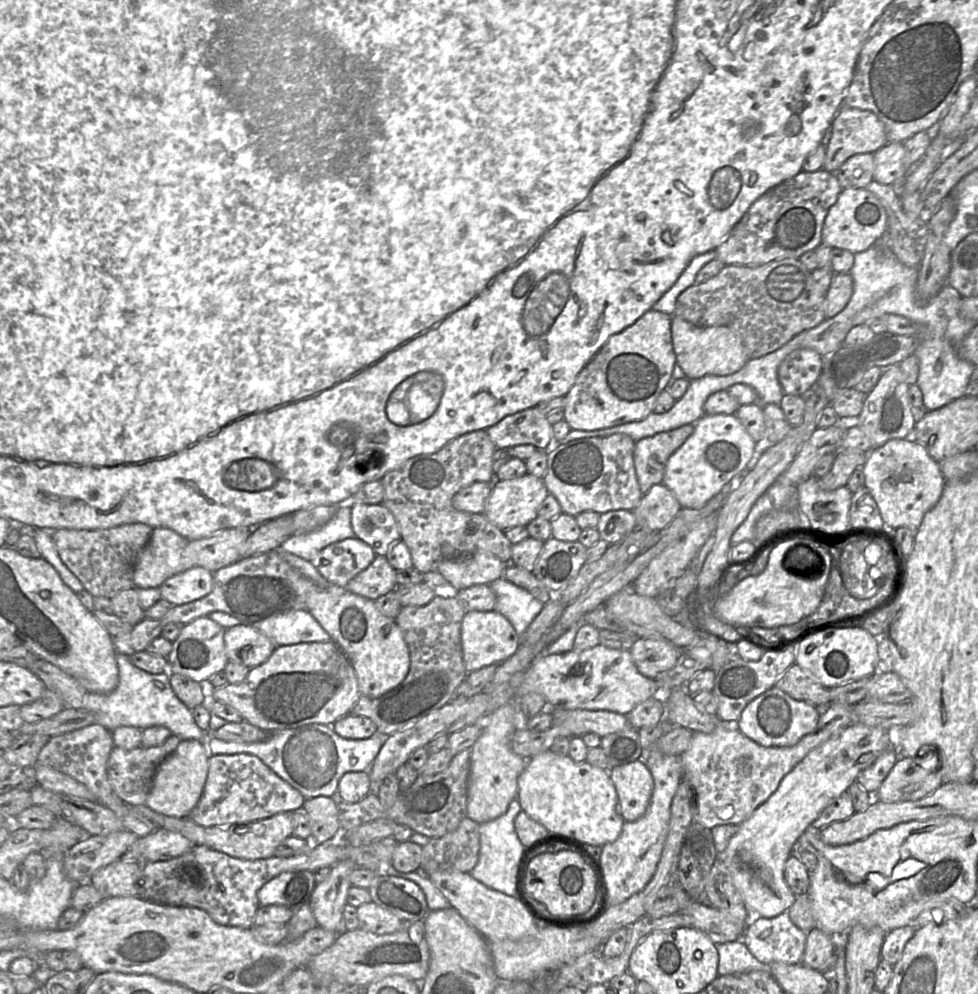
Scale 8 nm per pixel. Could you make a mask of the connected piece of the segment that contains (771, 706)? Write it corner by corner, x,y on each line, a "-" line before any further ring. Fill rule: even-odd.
774,686
747,704
736,723
736,728
761,746
789,747
815,730
822,709
796,700

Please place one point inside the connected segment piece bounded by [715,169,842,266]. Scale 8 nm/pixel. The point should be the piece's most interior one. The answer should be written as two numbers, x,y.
785,222

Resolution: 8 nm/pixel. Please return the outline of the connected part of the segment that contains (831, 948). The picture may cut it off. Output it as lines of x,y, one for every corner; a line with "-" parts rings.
819,927
807,932
806,944
801,964
826,971
834,966
835,944
832,935

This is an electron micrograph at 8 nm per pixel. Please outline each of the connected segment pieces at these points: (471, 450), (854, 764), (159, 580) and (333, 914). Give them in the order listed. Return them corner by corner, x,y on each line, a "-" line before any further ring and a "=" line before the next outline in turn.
485,430
472,431
455,438
433,454
410,458
398,468
386,473
380,480
384,487
382,504
394,515
400,529
400,539
409,548
413,568
420,573
434,571
437,564
445,559
466,557
477,552
488,553
506,564
511,564
512,543
504,531
493,525
483,513
459,511
452,505
452,498
460,489
475,482
494,482
492,456
495,450
496,446
=
850,724
842,732
811,750
780,782
776,791
753,814
738,826
726,849
717,858
728,868
734,885
743,897
748,922
755,917
773,918
789,908
796,900
784,879
784,866
796,846
799,837
820,816
821,812
856,781
859,773
868,768
890,748
887,729
=
153,528
149,542
136,559
134,587
159,588
168,578
194,567
187,556
188,542
169,528
=
351,860
340,861
331,867
330,875
325,881
316,884
310,896
310,907
318,927
336,934
343,931
343,909
347,904
348,889
352,886
350,875
356,868
356,864

